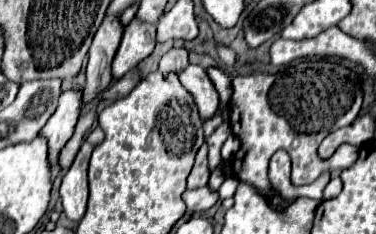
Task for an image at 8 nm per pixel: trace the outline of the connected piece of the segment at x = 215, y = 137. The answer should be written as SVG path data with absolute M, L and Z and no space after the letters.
M223 122L223 126L211 134L211 138L207 138L207 144L209 144L209 166L211 170L221 162L221 146L223 142L231 136L231 128L229 128L229 122Z

